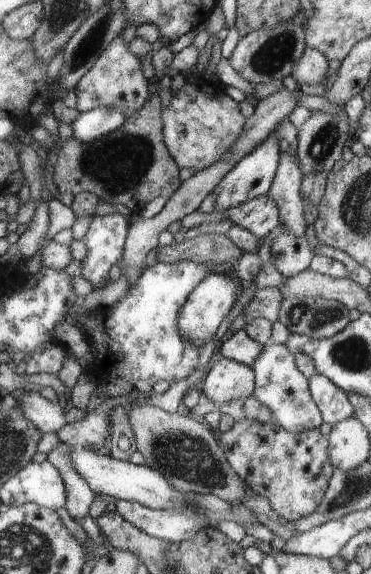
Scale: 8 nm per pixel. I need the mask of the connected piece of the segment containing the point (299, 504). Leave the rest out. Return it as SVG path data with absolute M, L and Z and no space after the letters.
M244 418L223 433L218 433L219 445L235 473L249 489L269 500L271 507L287 521L311 516L327 495L327 483L332 479L333 465L327 455L327 439L319 428L291 433L275 421L257 423Z

